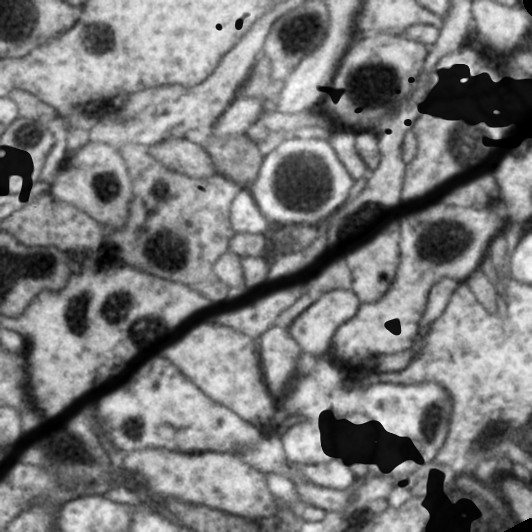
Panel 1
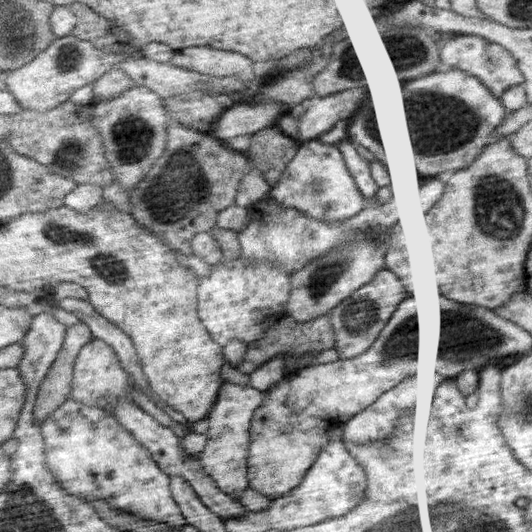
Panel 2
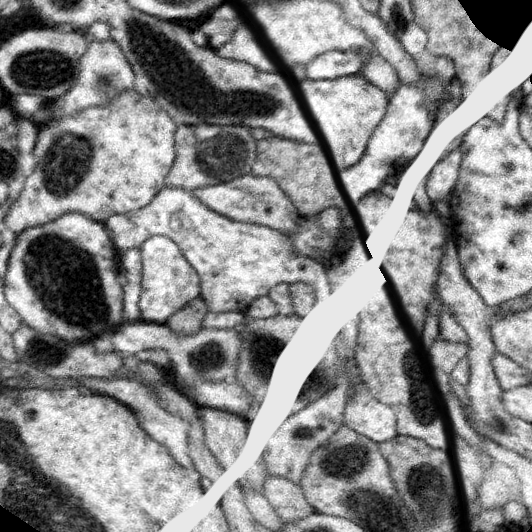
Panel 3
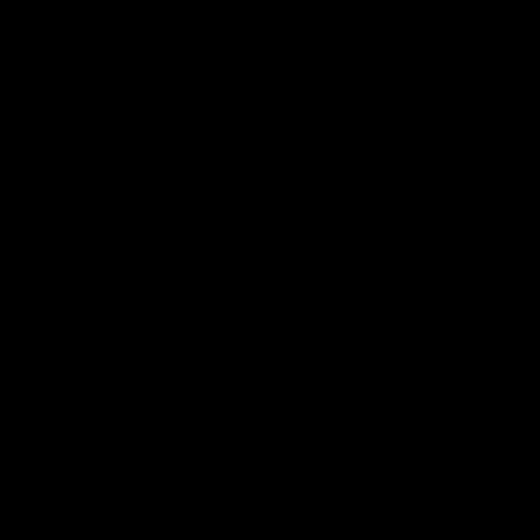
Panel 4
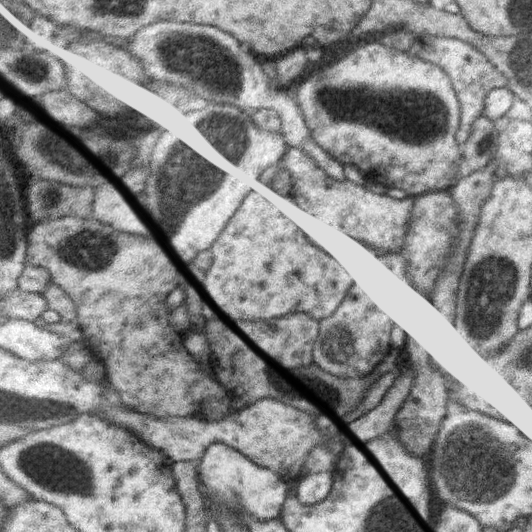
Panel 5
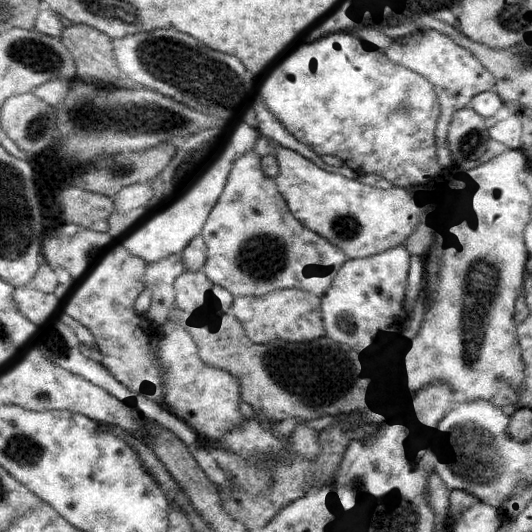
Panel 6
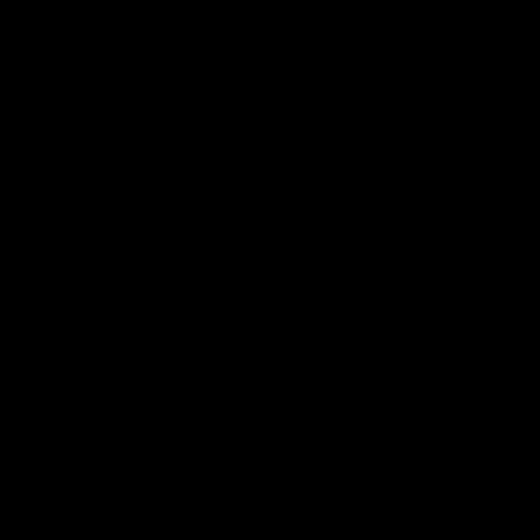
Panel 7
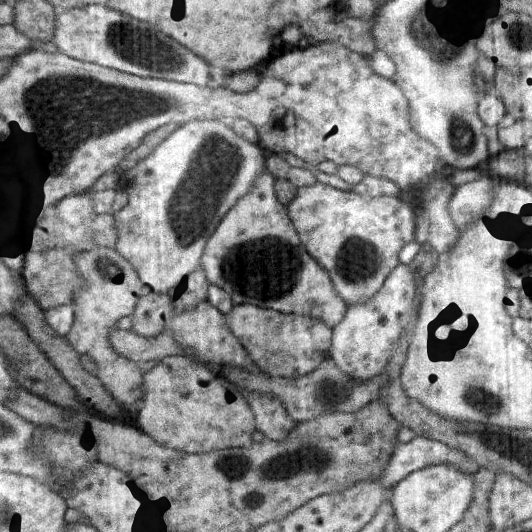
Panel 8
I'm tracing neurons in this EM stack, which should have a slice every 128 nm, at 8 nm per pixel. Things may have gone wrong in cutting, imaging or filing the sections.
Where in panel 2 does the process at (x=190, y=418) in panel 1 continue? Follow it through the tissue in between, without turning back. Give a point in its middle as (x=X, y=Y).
(x=99, y=380)

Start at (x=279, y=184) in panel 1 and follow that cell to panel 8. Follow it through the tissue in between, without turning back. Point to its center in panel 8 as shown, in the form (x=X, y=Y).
(x=358, y=239)

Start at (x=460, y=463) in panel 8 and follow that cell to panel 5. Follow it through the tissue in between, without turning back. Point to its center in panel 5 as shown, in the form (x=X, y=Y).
(x=492, y=467)

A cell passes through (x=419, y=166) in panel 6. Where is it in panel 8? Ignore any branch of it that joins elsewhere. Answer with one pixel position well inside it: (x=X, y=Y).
(x=73, y=122)

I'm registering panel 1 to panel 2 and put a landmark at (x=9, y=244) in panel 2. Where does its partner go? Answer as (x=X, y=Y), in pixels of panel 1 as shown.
(x=40, y=348)

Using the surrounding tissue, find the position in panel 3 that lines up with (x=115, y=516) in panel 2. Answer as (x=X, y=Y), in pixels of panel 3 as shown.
(x=519, y=172)

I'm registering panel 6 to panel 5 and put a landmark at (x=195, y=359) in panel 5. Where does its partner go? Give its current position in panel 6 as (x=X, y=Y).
(x=183, y=351)

